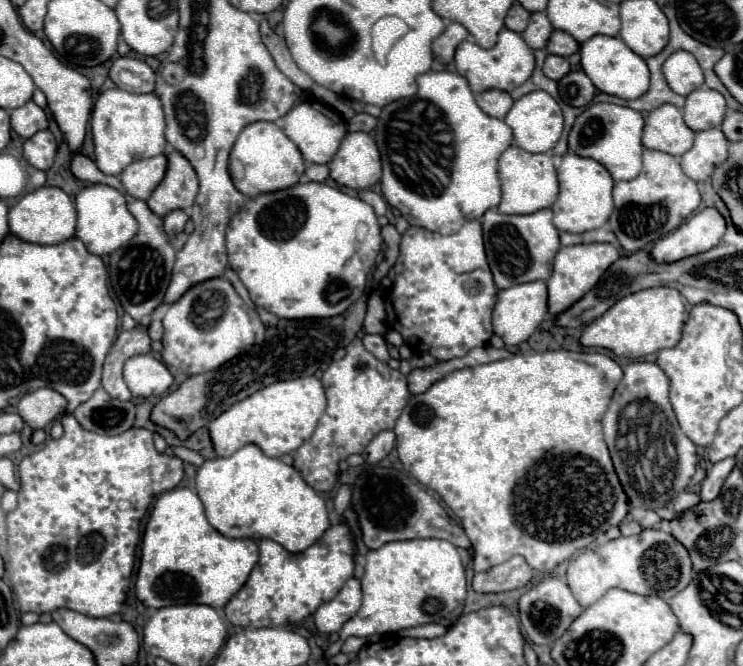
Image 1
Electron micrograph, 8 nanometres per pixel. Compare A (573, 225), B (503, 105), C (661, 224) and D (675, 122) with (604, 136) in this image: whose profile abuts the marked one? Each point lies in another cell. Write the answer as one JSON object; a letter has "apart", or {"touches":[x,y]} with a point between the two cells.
{"A":{"touches":[595,161]},"B":"apart","C":{"touches":[639,172]},"D":{"touches":[642,131]}}

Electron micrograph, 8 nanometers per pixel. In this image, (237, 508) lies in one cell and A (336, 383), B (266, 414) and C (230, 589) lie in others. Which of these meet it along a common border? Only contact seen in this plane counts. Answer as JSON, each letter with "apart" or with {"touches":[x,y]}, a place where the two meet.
{"A":{"touches":[305,481]},"B":{"touches":[249,444]},"C":{"touches":[213,526]}}

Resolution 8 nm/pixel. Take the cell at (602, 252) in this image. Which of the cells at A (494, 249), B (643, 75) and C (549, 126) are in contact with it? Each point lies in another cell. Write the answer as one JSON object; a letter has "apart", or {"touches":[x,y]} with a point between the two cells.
{"A":{"touches":[552,264]},"B":"apart","C":"apart"}

